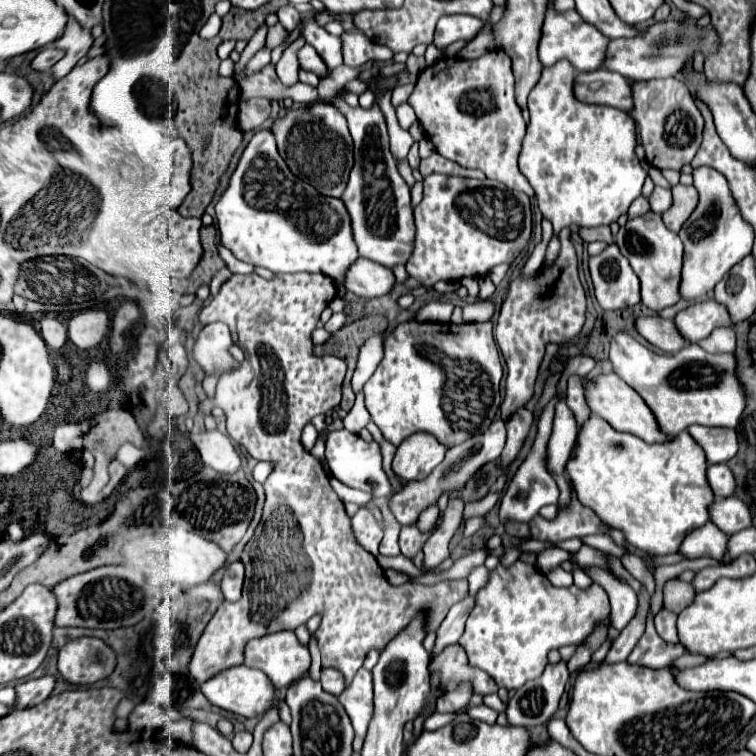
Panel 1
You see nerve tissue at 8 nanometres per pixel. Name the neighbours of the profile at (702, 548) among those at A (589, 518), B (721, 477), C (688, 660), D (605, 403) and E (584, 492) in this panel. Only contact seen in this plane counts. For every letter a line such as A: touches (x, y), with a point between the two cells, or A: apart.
A: apart
B: apart
C: apart
D: apart
E: touches (691, 532)

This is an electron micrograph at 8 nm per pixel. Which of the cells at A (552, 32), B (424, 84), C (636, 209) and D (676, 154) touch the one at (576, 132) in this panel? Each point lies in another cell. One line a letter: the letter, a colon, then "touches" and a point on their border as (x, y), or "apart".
A: touches (566, 60)
B: touches (518, 165)
C: touches (632, 202)
D: touches (636, 127)

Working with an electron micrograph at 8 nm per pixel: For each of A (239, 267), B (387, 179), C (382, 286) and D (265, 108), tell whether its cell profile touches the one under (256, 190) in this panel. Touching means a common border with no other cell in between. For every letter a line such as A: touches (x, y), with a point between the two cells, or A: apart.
A: touches (234, 254)
B: touches (351, 225)
C: touches (347, 274)
D: touches (261, 127)

